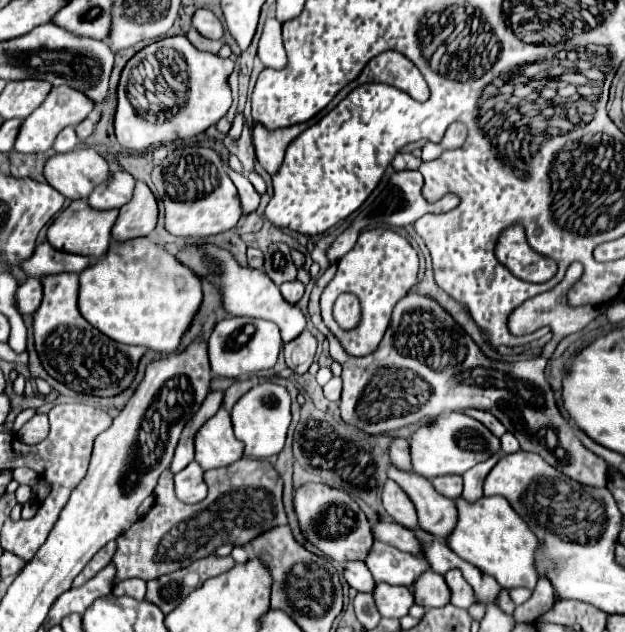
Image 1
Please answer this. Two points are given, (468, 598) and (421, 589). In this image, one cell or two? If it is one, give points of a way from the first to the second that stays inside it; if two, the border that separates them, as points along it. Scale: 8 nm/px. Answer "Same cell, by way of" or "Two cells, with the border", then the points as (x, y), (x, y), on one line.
Two cells, with the border (444, 575), (445, 582), (447, 583), (449, 590), (451, 591), (450, 603)

